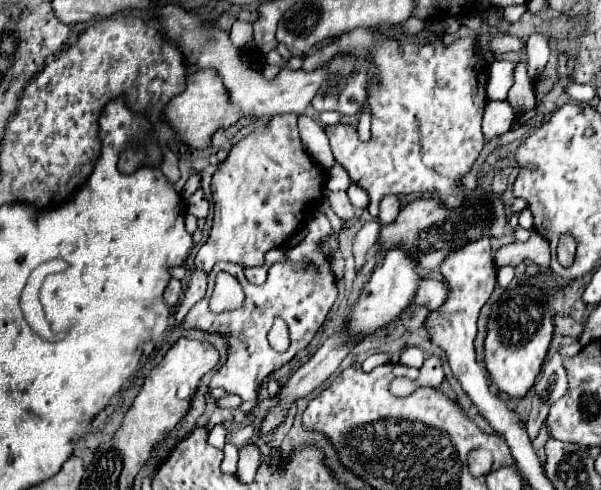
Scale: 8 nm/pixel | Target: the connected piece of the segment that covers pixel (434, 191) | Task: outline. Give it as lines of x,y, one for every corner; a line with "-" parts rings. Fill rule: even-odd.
386,38
386,40
380,40
370,52
368,52
368,60
376,66
376,82
372,84
370,88
370,106
372,106
372,138
368,142
360,142
358,134
352,134
352,126
346,126
346,124
334,124
326,128
326,134
330,138
330,148
334,152
334,158
338,164
342,164
346,168
346,172
350,174
352,182
358,184
360,188
364,188
370,196
370,214
372,218
378,218
378,206
380,206
380,200
386,196
386,194
422,194
422,192
428,192
436,198
440,198
442,204
446,204
446,208
454,210
458,206
462,206
462,202
466,202
468,194
460,190
460,180
464,178
464,174
470,172
474,160
478,158
478,154
482,152
482,146
484,146
484,134
480,130
480,124
482,124
482,116
484,116
484,108
486,108
486,84
488,84
488,62
484,60
484,56
480,54
478,46
476,46
476,38
461,38
456,40
449,46
444,46
440,40
432,42
432,44
426,44
426,46
418,46
414,48
414,58
416,60
408,60
408,54
406,54
406,60
404,60
404,50
402,46
394,40
394,38

